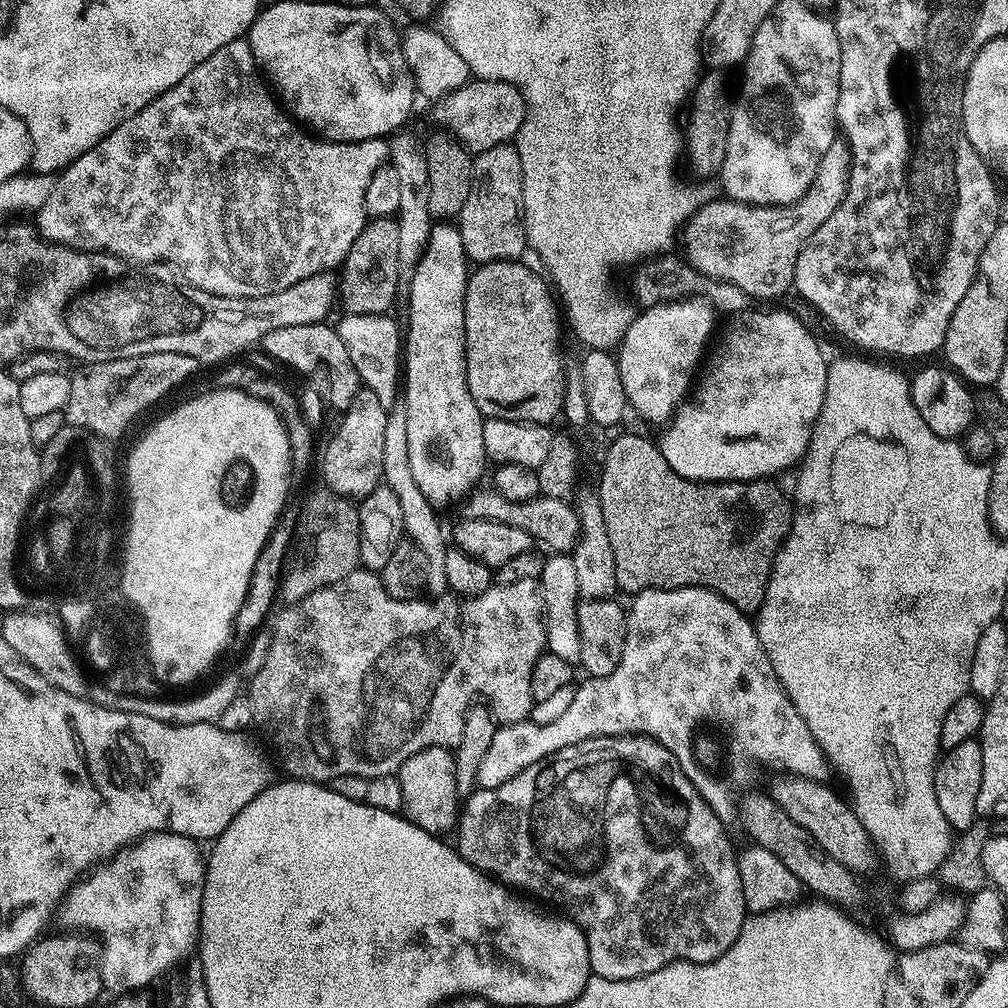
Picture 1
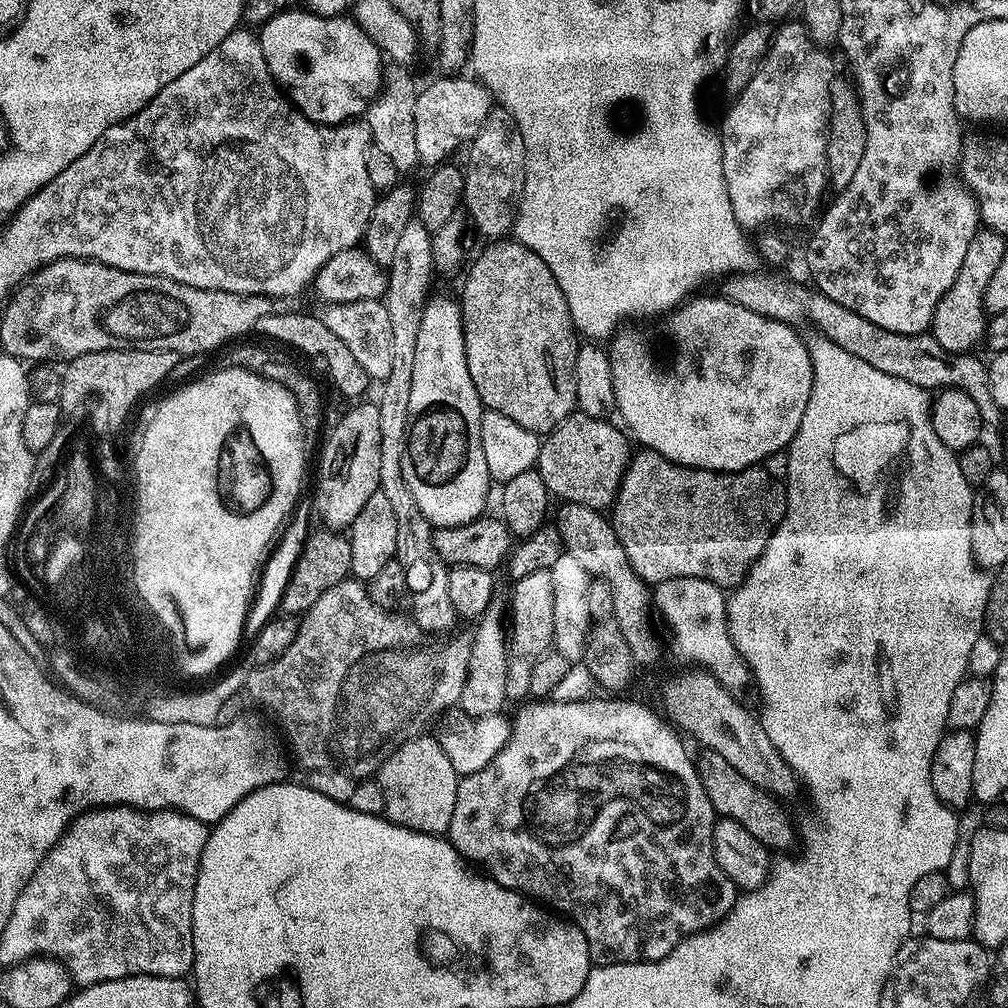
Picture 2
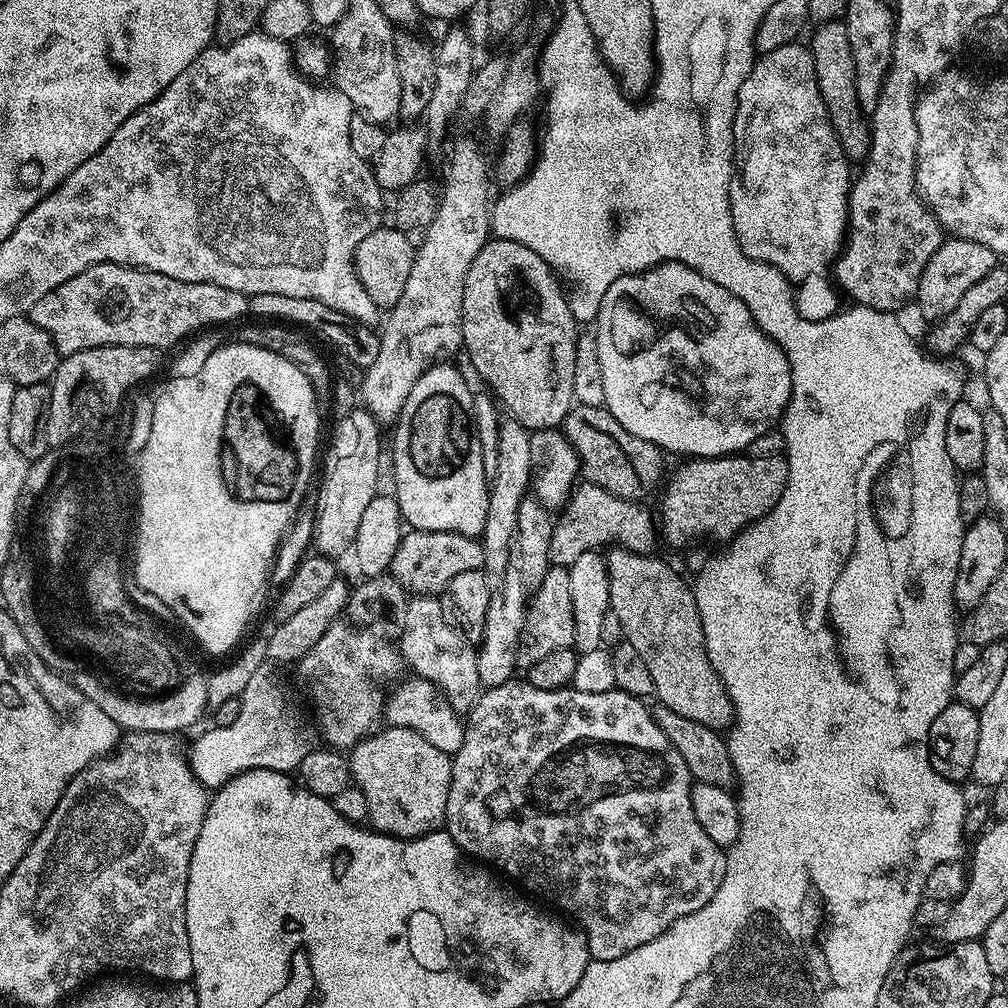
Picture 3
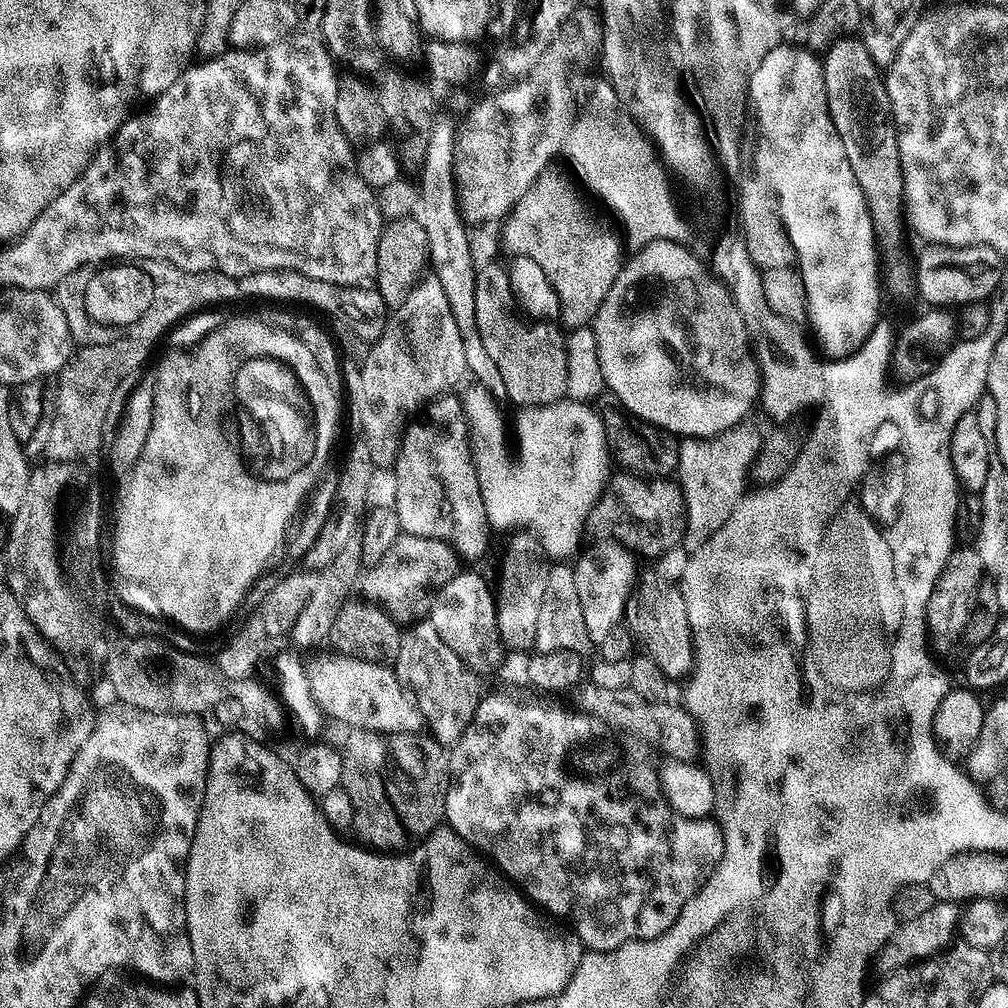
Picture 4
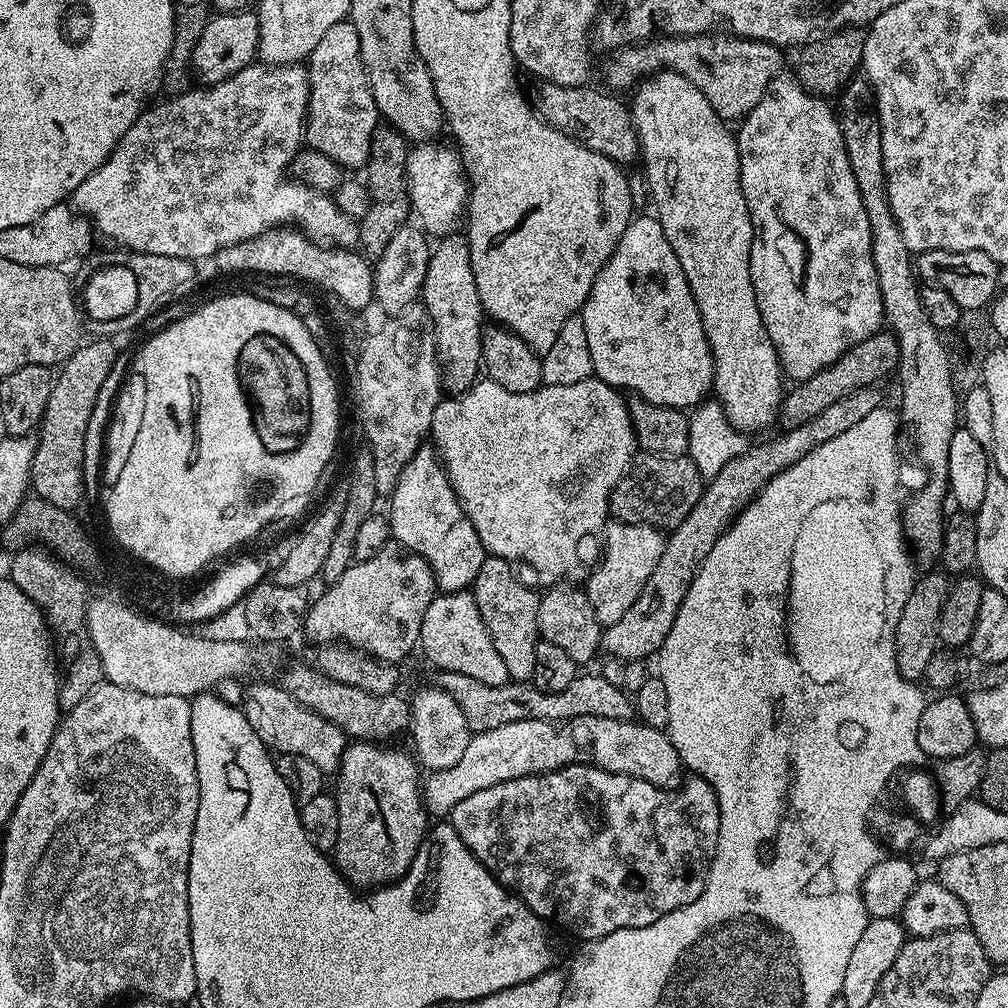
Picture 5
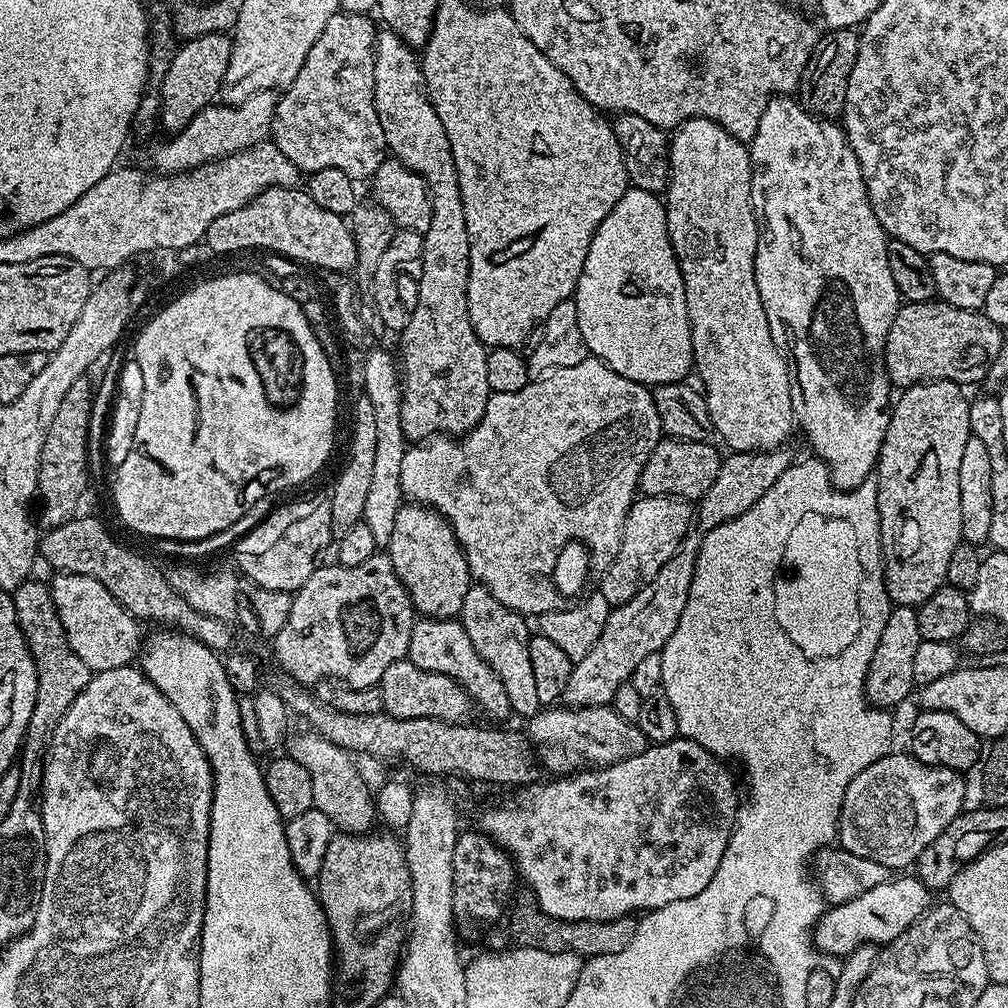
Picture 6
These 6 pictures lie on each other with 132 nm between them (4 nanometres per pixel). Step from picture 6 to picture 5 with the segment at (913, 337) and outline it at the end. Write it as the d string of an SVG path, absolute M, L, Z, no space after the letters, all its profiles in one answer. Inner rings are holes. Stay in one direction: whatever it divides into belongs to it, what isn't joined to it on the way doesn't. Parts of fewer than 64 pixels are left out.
M888 330L875 332L870 338L858 342L858 346L851 348L845 356L839 356L830 366L818 370L818 374L789 387L780 402L778 424L784 430L802 426L802 422L810 422L810 418L822 414L822 410L826 410L826 406L831 406L833 402L838 402L838 398L846 398L846 394L855 388L879 385L879 380L886 379L891 372L893 375L899 367L900 346L895 335Z

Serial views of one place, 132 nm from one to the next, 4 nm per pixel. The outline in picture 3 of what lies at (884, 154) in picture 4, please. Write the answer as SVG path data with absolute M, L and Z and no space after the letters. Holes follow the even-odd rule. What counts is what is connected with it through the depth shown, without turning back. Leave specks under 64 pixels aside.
M843 19L831 20L825 24L816 24L816 33L812 36L810 47L814 58L814 70L818 78L818 90L824 99L824 105L828 111L828 117L832 120L832 128L836 131L836 137L840 140L840 145L849 161L860 162L868 155L868 148L872 145L872 134L866 113L858 102L858 94L854 86L854 50L850 50L850 34L846 34L846 26Z

